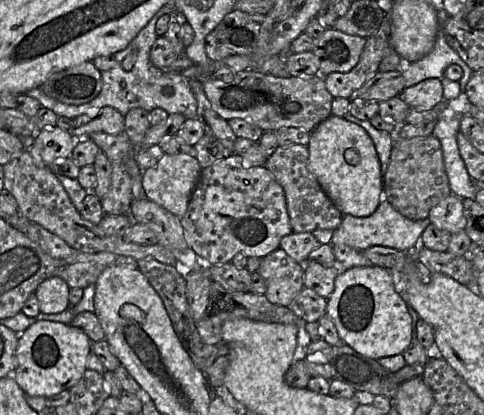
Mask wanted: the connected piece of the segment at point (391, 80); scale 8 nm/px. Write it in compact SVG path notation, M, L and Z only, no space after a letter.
M401 71L378 72L373 78L355 90L348 98L350 101L383 102L400 96L405 89L404 77Z

